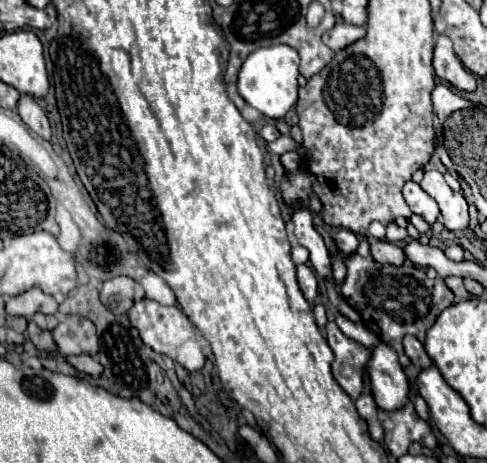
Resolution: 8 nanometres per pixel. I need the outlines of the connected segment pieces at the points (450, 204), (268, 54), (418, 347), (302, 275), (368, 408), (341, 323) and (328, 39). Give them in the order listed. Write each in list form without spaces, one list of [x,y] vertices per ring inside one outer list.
[[[426,171],[420,187],[438,203],[442,223],[450,231],[464,231],[470,223],[468,203],[460,191],[454,191],[438,171]]]
[[[288,45],[262,47],[248,55],[238,75],[238,93],[270,119],[282,119],[298,101],[298,53]]]
[[[414,335],[404,337],[404,351],[410,357],[410,361],[414,363],[414,367],[418,367],[418,369],[432,367],[432,361],[430,361],[428,353],[424,351],[424,345]]]
[[[298,265],[298,283],[300,283],[304,297],[310,303],[314,303],[314,299],[318,295],[318,281],[316,281],[316,273],[308,265]]]
[[[360,395],[358,399],[356,399],[356,409],[358,409],[358,413],[366,419],[366,423],[368,423],[368,429],[370,429],[370,435],[376,439],[376,441],[380,441],[382,439],[382,427],[380,427],[380,423],[378,423],[378,417],[376,417],[376,403],[374,403],[374,399],[372,399],[372,395]]]
[[[336,311],[336,325],[340,327],[340,331],[342,331],[346,337],[358,341],[358,343],[364,345],[366,349],[374,349],[374,347],[380,343],[380,339],[376,337],[376,333],[372,333],[370,329],[366,329],[366,327],[360,325],[360,323],[350,321],[350,319],[348,319],[346,315],[342,315],[340,311]]]
[[[336,23],[326,35],[324,35],[324,43],[332,49],[332,51],[340,51],[352,43],[356,43],[356,39],[364,39],[366,29],[364,27],[356,27],[350,23]]]

